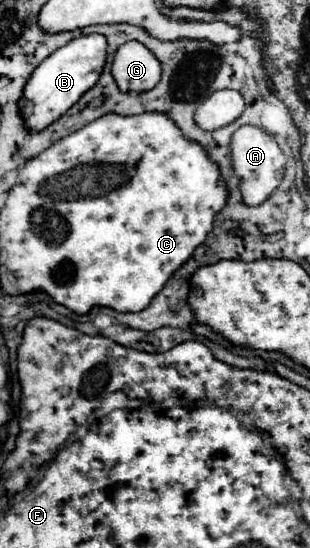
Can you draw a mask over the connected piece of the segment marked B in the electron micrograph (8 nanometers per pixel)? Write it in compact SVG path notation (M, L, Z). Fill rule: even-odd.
M89 34L73 38L69 44L61 46L49 58L45 58L33 70L21 96L21 102L27 100L31 104L31 112L27 112L25 116L25 128L35 134L49 128L55 120L59 120L89 88L95 86L103 70L105 56L107 56L105 38L101 34Z

